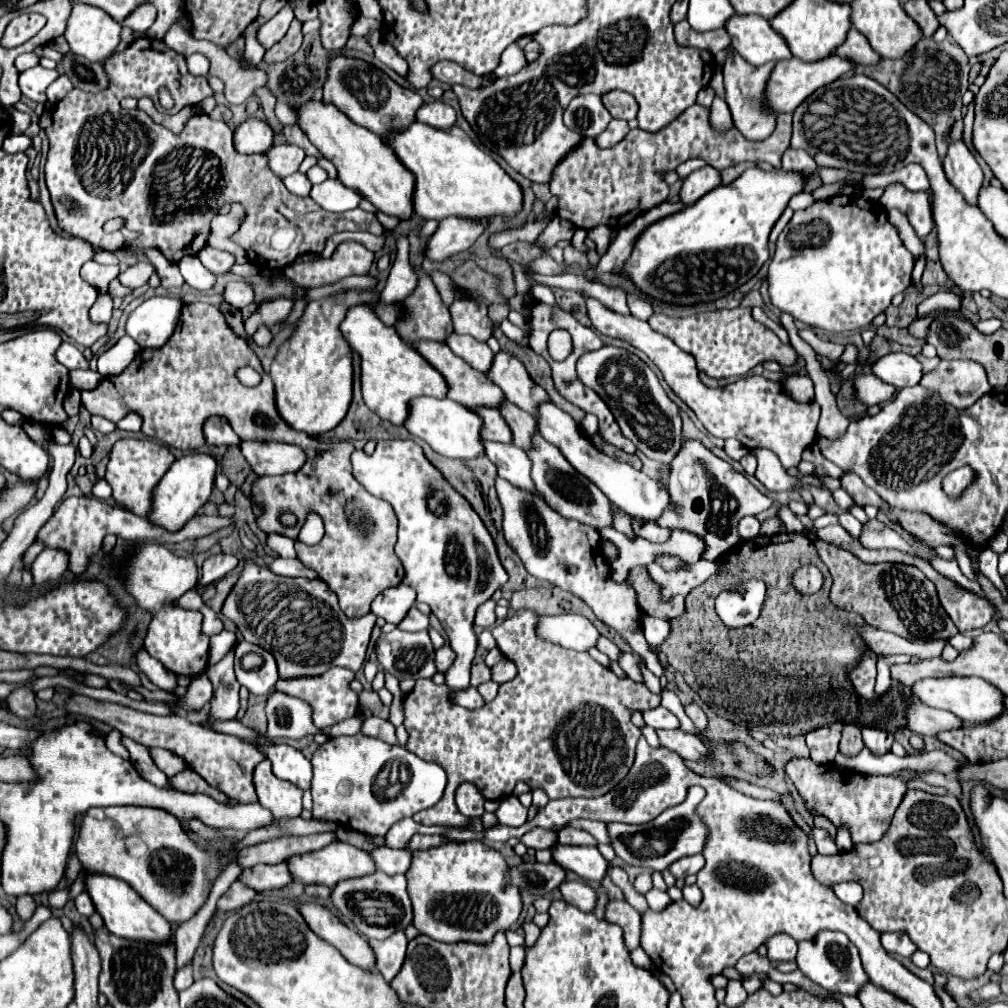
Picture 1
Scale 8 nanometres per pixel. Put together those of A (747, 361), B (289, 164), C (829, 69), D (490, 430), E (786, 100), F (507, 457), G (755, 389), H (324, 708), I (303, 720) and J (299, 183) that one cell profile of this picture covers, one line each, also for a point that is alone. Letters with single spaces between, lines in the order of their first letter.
A
B
C E
D
F
G
H
I
J

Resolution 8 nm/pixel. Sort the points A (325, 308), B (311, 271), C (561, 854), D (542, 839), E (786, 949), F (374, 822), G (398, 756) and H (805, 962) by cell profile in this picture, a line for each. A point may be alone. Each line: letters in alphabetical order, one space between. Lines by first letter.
A
B
C
D
E
F G
H

